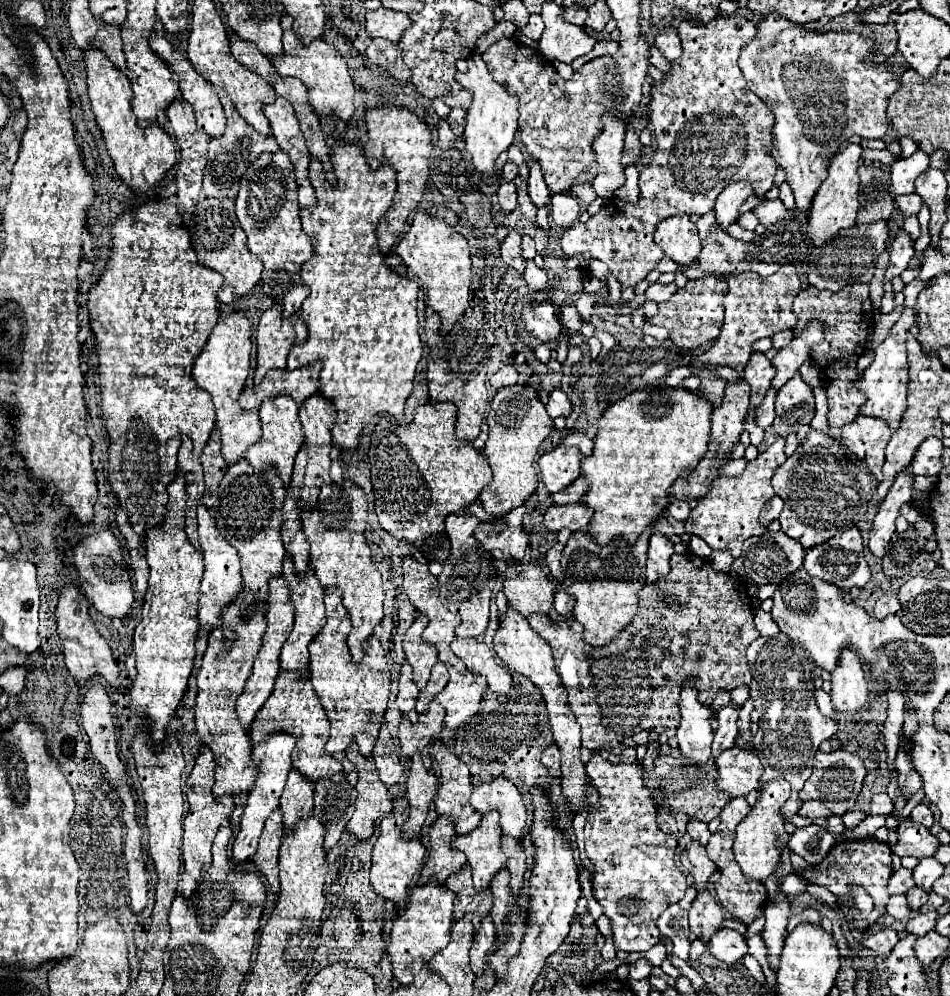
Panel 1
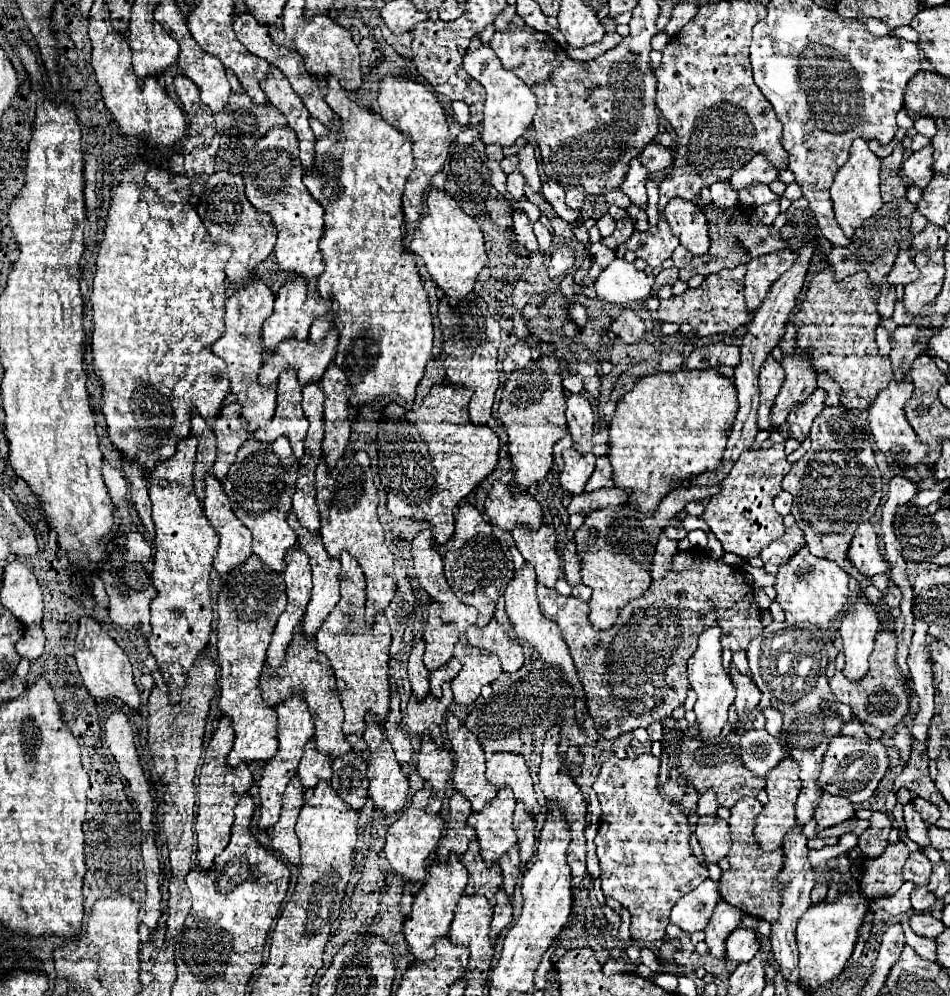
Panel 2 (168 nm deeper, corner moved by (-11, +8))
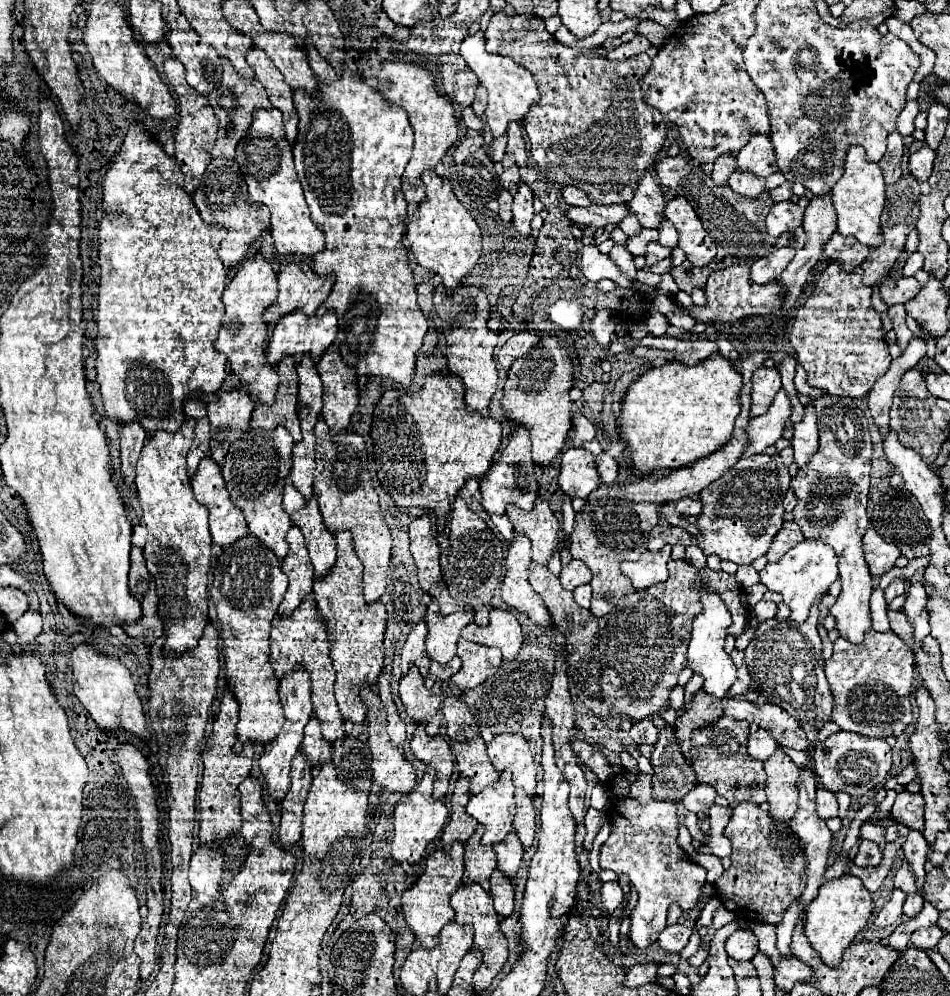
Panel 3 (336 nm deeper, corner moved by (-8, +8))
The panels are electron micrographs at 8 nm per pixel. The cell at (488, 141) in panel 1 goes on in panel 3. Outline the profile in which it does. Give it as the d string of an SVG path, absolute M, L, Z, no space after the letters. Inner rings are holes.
M483 32L469 34L461 42L461 56L465 58L467 66L475 72L479 82L489 92L489 104L487 104L487 110L485 110L485 118L487 118L487 124L491 128L491 134L495 138L499 138L501 134L505 134L509 122L521 122L523 116L529 112L529 106L537 102L537 98L539 98L537 82L535 82L533 74L527 68L523 68L521 64L515 64L513 60L509 60L501 54L489 54L485 50Z

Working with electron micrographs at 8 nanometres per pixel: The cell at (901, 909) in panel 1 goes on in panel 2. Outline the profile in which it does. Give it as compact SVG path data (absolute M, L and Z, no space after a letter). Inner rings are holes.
M904 882L902 888L890 896L890 898L882 898L878 904L878 910L886 910L890 916L898 916L898 914L906 914L912 910L910 906L910 892L914 890L914 882Z

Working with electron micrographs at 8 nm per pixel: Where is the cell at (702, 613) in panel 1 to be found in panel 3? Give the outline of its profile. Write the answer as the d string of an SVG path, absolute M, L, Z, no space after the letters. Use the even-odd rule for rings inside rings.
M669 560L667 582L651 586L649 590L625 594L605 618L593 618L589 610L577 606L573 592L563 590L559 578L551 574L547 566L531 562L529 584L541 594L557 630L565 636L573 692L601 718L627 716L643 720L669 708L669 692L675 688L677 676L685 668L691 622L693 616L701 612L699 584L707 584L709 590L719 592L725 600L733 616L733 624L727 630L729 634L739 636L747 624L747 608L739 600L741 592L735 576L711 568L697 570L685 560Z

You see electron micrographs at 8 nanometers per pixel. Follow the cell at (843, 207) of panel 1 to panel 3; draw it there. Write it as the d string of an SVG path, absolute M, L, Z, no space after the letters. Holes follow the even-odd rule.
M851 146L845 160L845 174L833 186L833 204L837 210L837 232L843 236L855 236L861 244L879 246L883 242L881 234L881 210L885 206L885 182L881 168L875 162L865 160L865 150L861 146Z

